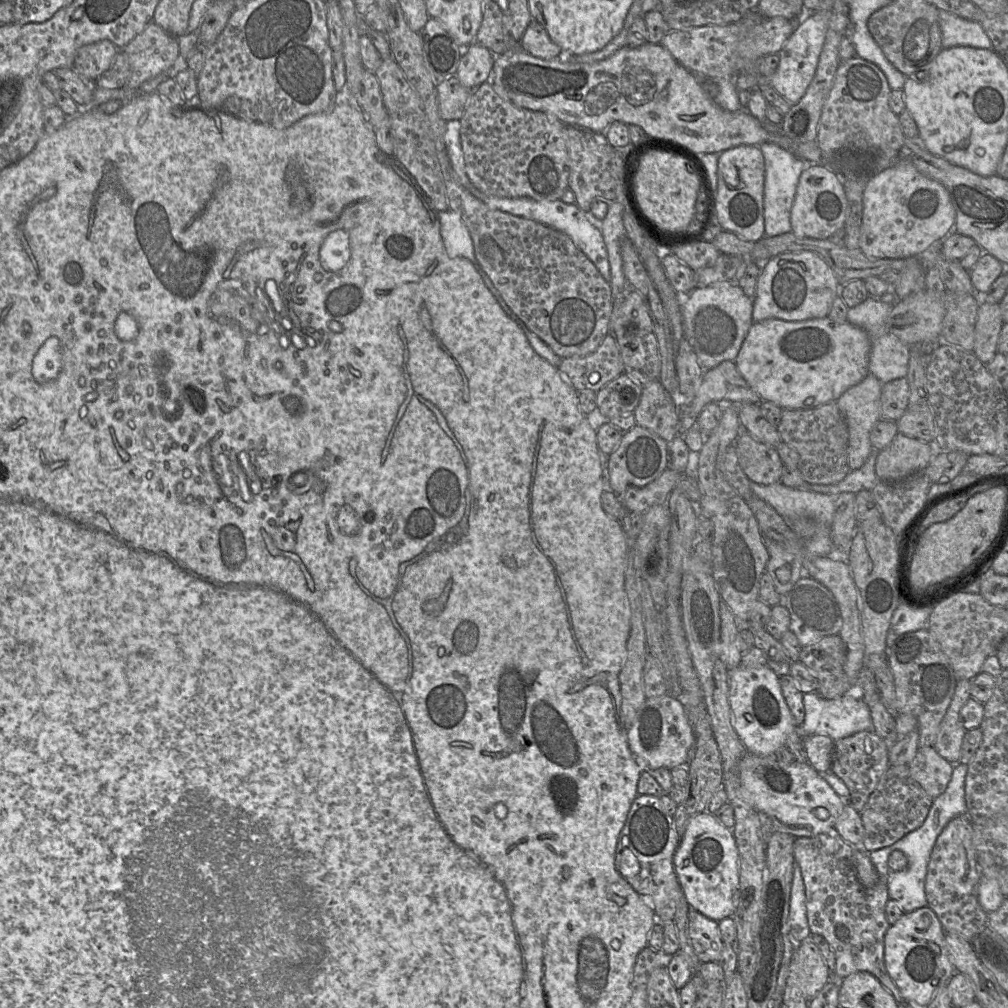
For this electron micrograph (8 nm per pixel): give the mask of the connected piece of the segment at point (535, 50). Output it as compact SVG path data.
M532 20L526 28L520 40L520 47L528 54L545 60L558 58L562 53L546 29L535 20Z

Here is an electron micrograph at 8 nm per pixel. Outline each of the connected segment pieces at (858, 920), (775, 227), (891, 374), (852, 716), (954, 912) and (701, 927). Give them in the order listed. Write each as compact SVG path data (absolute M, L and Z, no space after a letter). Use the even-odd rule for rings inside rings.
M835 829L813 837L796 838L793 843L793 857L795 864L800 867L804 882L810 932L824 937L835 954L832 977L843 980L855 972L869 972L891 993L898 1004L906 1004L884 964L884 936L890 927L885 917L885 905L889 901L885 879L880 878L871 888L864 887L856 872L855 847L844 841Z
M762 143L759 147L765 160L764 237L774 237L791 232L791 210L799 179L807 165L811 163L807 163L774 143Z
M868 298L853 308L848 308L847 322L863 329L870 338L871 351L869 357L869 373L875 376L881 384L895 379L906 378L910 359L910 347L887 330L887 319L895 305Z
M855 691L836 699L824 699L817 692L803 694L805 718L797 733L803 737L823 735L836 741L862 731L873 731L872 719L868 706L856 695Z
M961 815L948 822L936 839L925 878L927 907L937 916L945 932L955 934L965 941L987 926L988 913L977 898L981 869L972 844L972 826L968 815Z
M690 909L688 913L688 936L701 963L719 962L724 948L719 922Z

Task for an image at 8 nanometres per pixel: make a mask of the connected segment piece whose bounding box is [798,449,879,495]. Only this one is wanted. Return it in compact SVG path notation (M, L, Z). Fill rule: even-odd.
M873 449L862 467L857 470L850 470L846 477L838 483L820 485L803 481L798 489L831 495L839 495L843 492L852 492L856 494L861 490L871 491L879 483L879 479L875 472L875 463L878 454L879 450Z

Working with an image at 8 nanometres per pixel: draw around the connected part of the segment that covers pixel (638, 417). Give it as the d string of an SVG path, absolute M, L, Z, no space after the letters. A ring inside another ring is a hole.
M658 379L643 387L633 414L637 426L652 431L668 443L681 435L674 400Z

